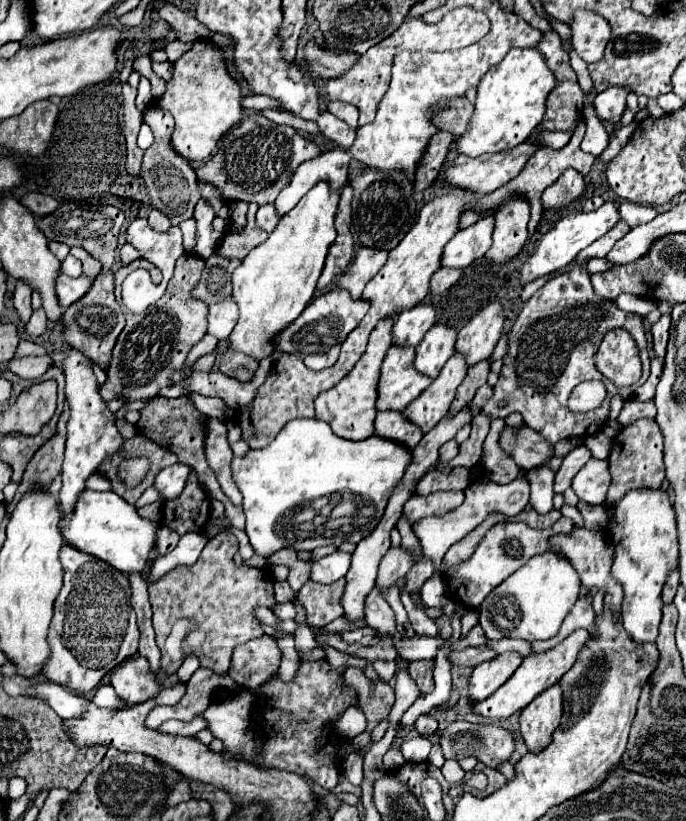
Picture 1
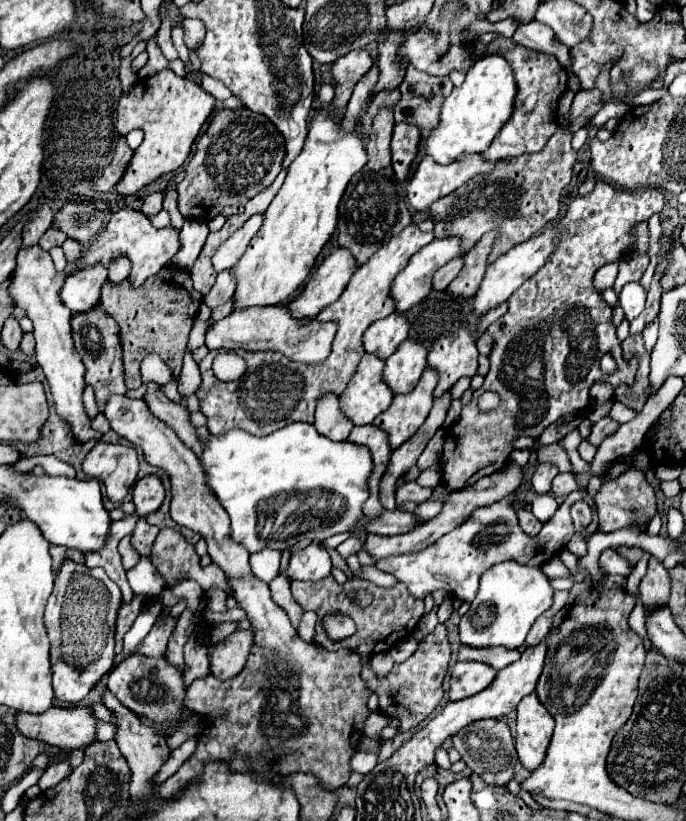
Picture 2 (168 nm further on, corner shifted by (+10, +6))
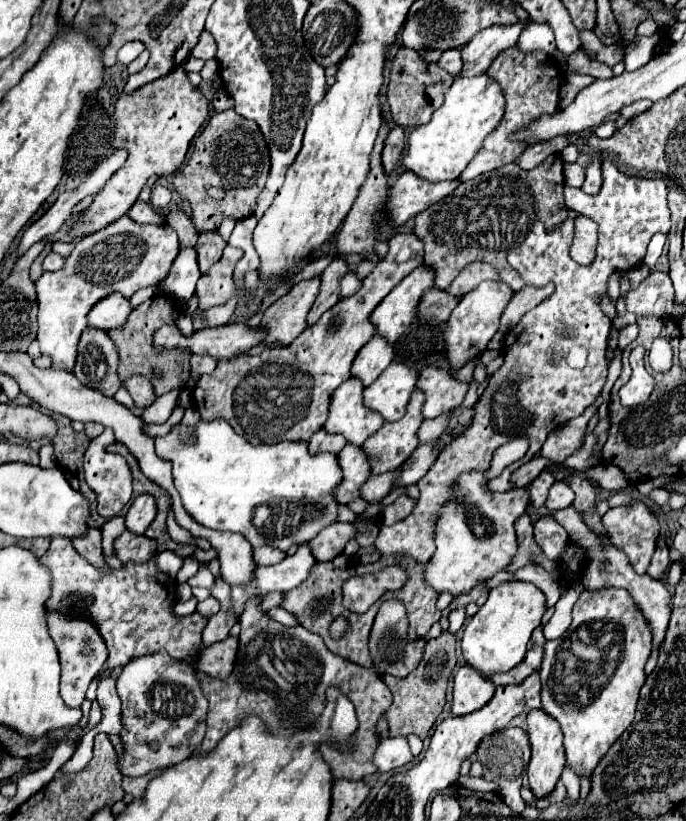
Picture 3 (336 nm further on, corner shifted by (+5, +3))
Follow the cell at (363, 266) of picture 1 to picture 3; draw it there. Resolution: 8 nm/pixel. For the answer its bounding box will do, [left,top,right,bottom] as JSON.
[261,276,319,346]

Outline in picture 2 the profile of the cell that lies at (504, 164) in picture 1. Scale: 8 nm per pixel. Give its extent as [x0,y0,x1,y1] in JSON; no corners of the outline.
[408,153,498,211]

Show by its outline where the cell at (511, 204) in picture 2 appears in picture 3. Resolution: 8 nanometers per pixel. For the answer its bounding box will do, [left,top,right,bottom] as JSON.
[413,154,569,292]

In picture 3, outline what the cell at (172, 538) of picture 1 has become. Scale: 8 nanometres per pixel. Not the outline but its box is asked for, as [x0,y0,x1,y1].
[113,532,155,562]

